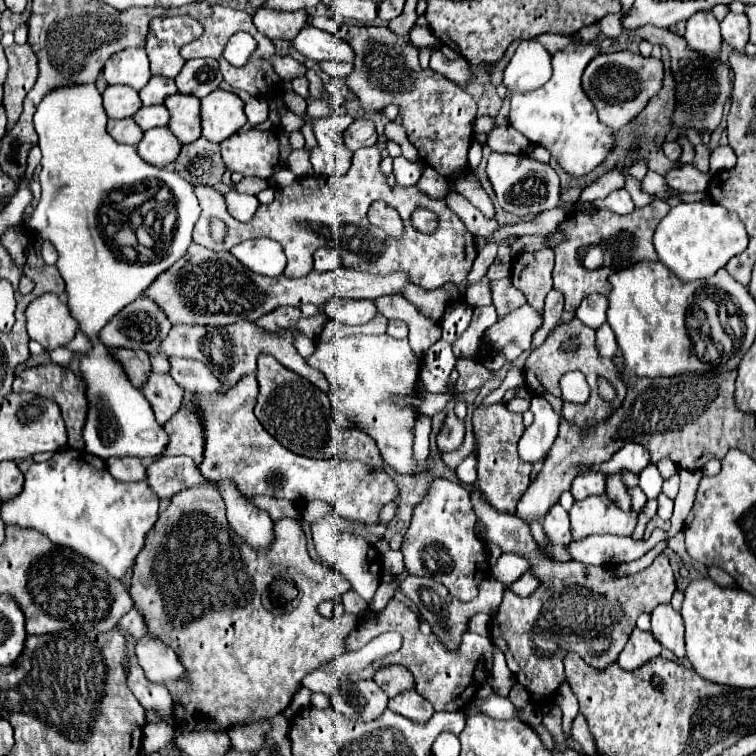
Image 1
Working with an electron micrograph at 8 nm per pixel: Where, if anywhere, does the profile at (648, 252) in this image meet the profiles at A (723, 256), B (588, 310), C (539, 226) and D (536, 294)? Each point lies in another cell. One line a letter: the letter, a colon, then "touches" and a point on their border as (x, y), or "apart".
A: touches (653, 235)
B: touches (590, 294)
C: touches (564, 220)
D: touches (553, 267)

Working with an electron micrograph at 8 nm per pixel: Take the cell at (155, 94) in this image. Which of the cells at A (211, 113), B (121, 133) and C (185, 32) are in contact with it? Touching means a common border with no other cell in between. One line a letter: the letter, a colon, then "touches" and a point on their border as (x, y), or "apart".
A: apart
B: apart
C: touches (163, 75)

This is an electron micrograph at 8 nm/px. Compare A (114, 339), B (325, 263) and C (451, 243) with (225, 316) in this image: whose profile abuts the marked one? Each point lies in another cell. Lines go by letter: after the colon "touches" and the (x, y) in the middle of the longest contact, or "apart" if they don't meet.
A: touches (159, 308)
B: touches (327, 270)
C: touches (380, 273)

